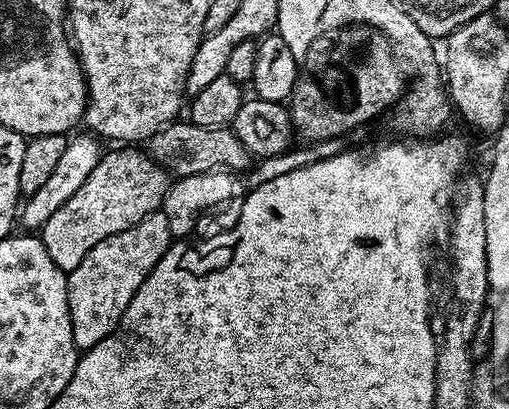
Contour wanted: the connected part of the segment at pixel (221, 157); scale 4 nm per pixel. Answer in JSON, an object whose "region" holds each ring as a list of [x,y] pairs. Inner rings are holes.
{"region":[[[175,119],[160,131],[153,133],[148,142],[148,152],[157,165],[161,165],[167,174],[175,178],[219,171],[241,174],[242,169],[248,168],[252,162],[248,148],[240,143],[240,139],[230,127],[200,127],[193,125],[189,119]]]}

